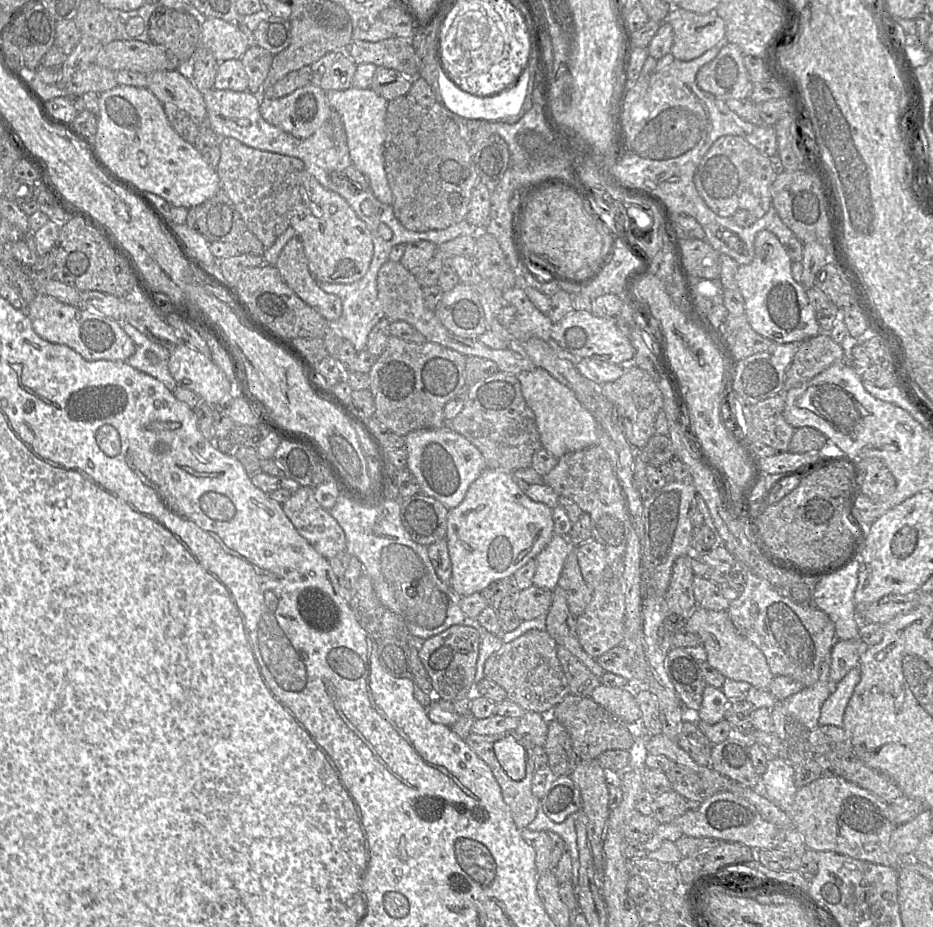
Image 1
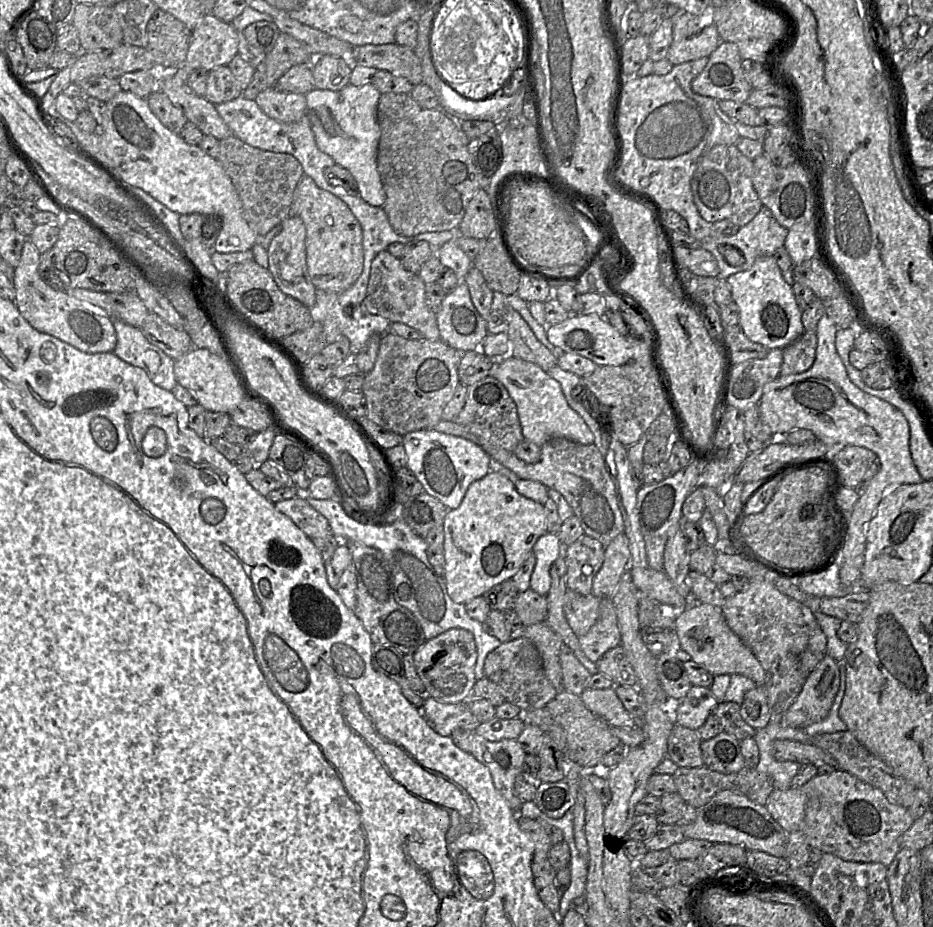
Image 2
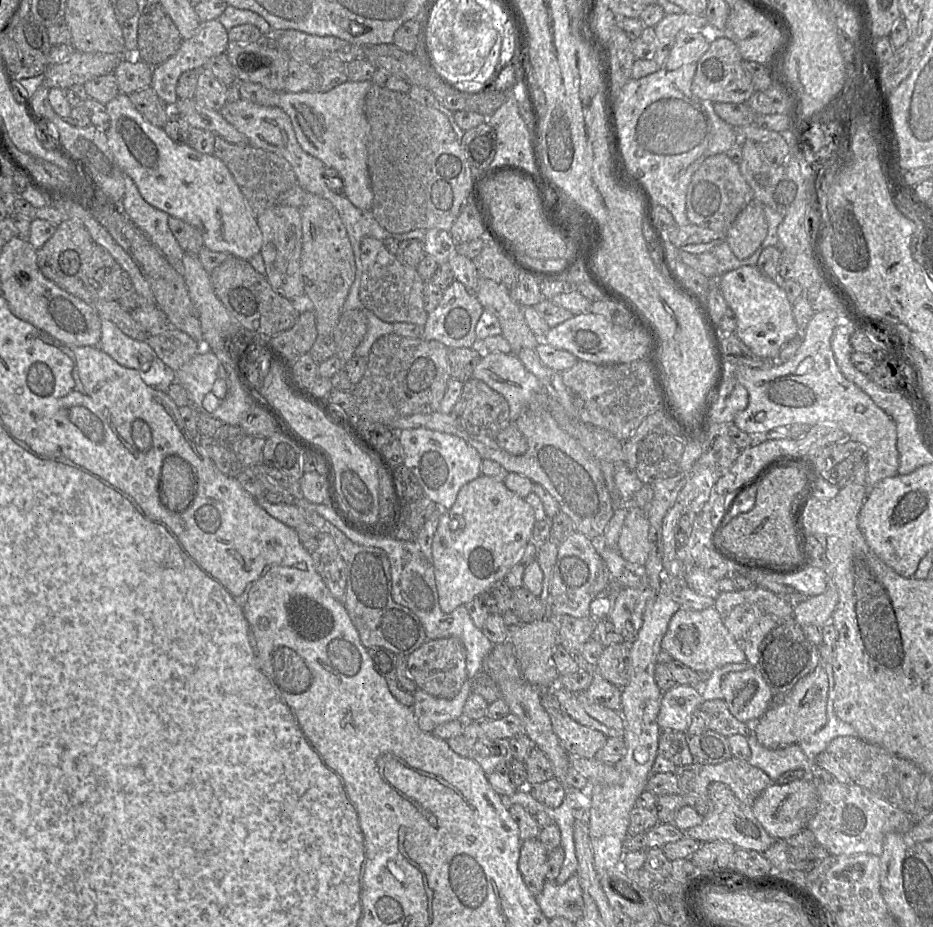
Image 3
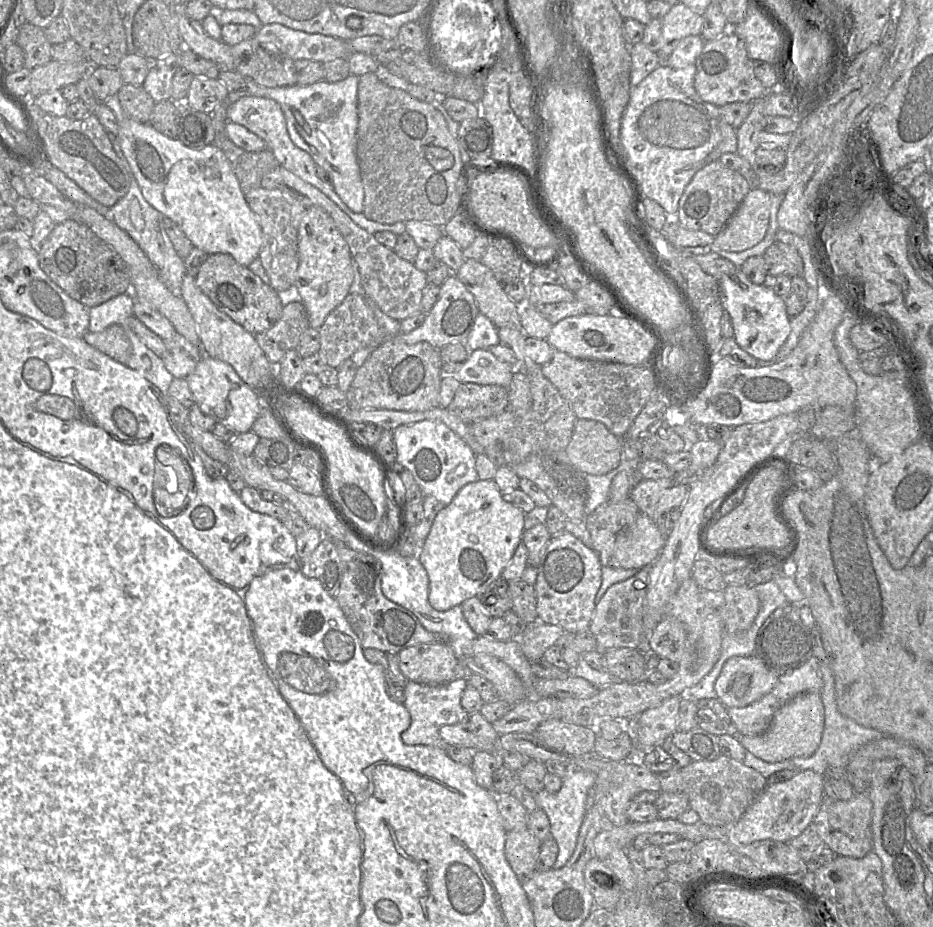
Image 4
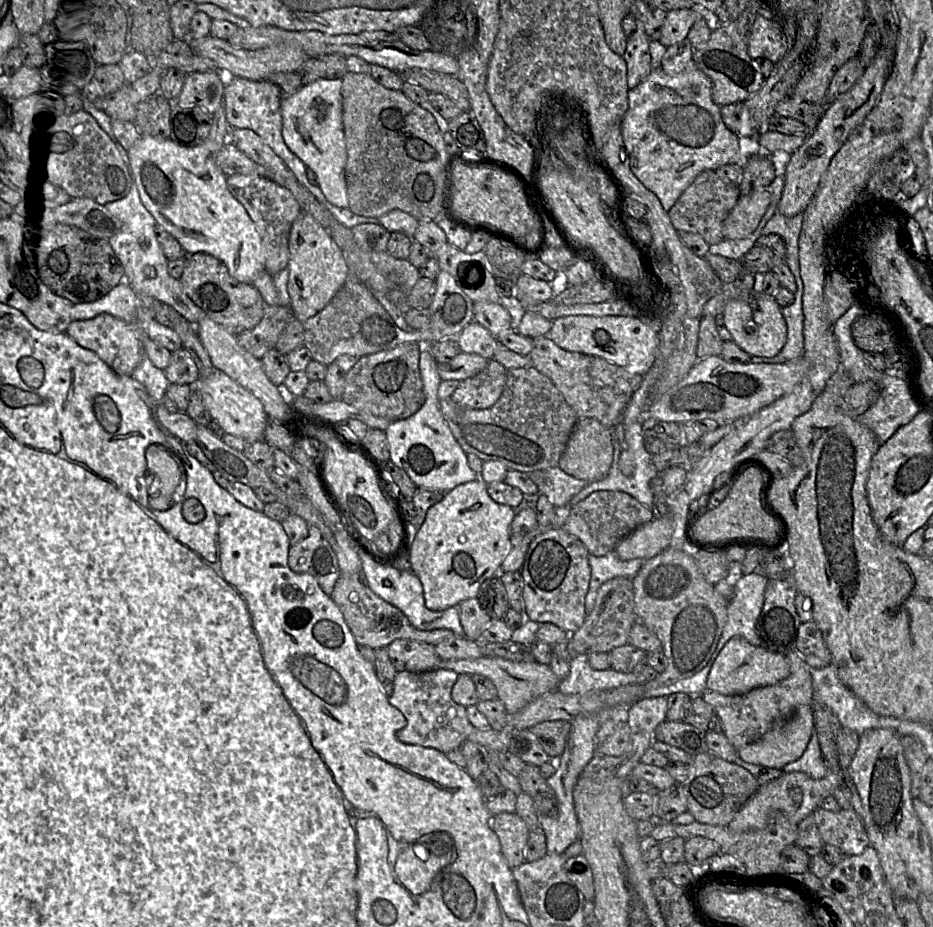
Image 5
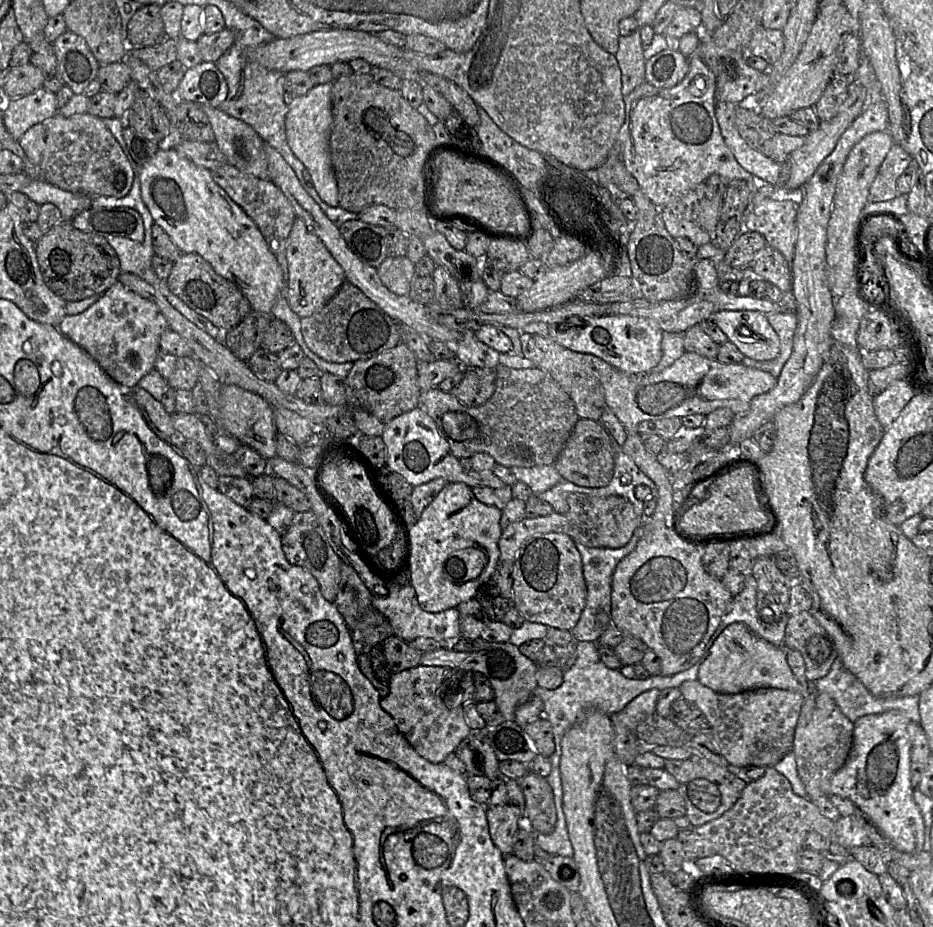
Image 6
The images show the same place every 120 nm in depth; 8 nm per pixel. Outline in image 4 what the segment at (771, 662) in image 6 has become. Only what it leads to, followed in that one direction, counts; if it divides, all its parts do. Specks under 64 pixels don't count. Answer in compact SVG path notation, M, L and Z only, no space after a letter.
M734 656L725 662L714 688L726 708L745 707L768 694L777 681L756 656Z

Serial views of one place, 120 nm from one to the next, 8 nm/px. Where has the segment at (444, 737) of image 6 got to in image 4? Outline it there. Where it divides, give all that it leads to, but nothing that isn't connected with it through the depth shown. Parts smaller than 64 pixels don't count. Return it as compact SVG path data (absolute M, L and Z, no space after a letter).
M455 679L441 685L426 685L408 681L404 687L405 700L403 705L410 713L411 723L401 734L403 743L445 748L446 743L440 737L440 728L444 725L466 722L470 716L461 705L461 697L467 684L466 679Z

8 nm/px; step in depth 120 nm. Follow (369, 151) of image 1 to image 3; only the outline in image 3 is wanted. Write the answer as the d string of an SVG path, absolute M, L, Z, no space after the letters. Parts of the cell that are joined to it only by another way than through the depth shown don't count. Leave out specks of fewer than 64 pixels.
M371 80L346 81L327 92L278 92L277 107L284 110L291 119L297 141L308 154L321 160L326 167L337 170L343 181L343 194L361 210L371 211L373 191L367 166L367 146L370 125L365 115L365 98L372 86Z

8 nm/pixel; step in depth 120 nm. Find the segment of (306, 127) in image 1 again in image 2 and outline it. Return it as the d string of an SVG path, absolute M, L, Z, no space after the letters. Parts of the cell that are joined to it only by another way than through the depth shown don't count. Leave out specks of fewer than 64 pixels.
M275 87L260 92L255 102L267 116L283 123L296 122L307 111L305 94L283 92Z

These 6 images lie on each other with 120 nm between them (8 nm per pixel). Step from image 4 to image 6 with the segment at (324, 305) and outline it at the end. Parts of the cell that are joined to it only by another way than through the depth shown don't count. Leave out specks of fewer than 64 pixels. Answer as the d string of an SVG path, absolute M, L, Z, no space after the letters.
M296 217L285 249L288 262L288 279L285 299L291 310L300 318L320 310L337 292L345 280L343 269L330 254L324 243L309 230L304 220Z

